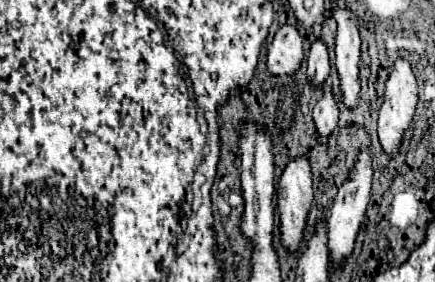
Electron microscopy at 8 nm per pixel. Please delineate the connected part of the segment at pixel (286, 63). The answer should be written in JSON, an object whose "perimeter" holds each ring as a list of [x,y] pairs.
{"perimeter":[[[290,24],[282,26],[268,48],[268,60],[266,60],[268,72],[274,76],[292,76],[300,70],[302,58],[304,50],[298,30]]]}

